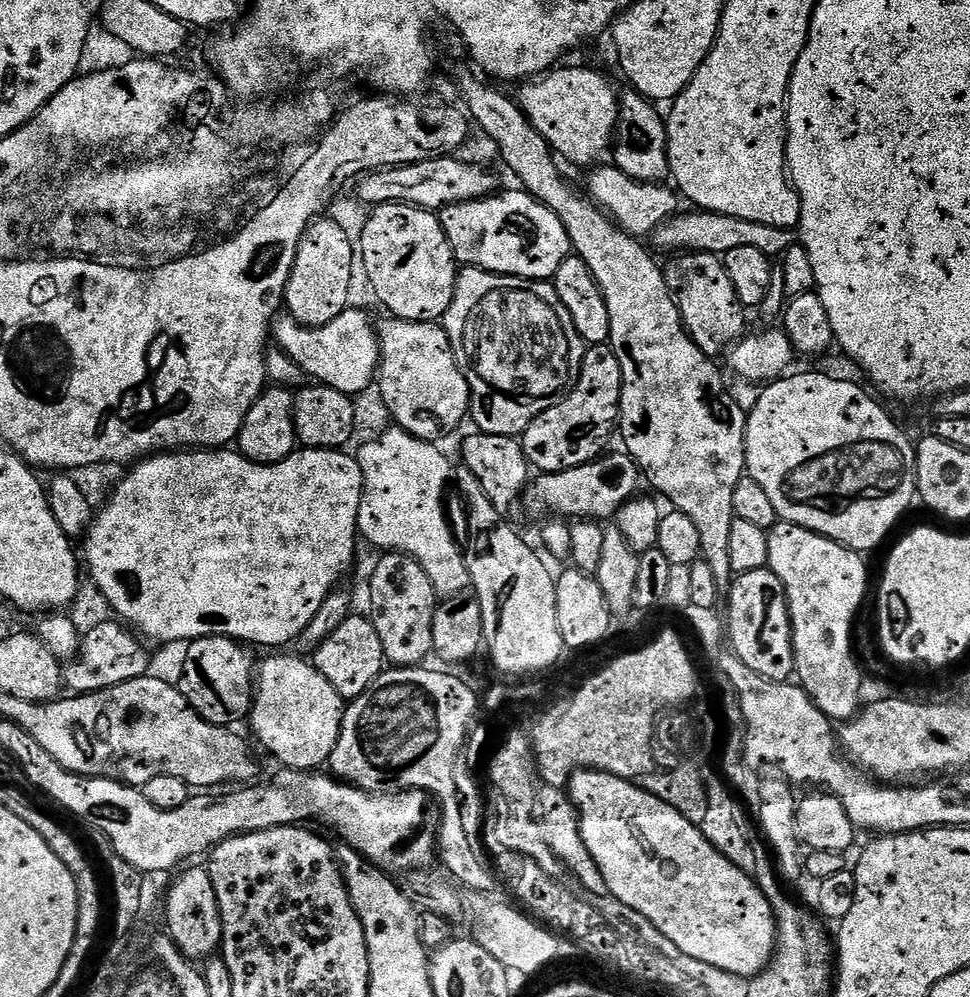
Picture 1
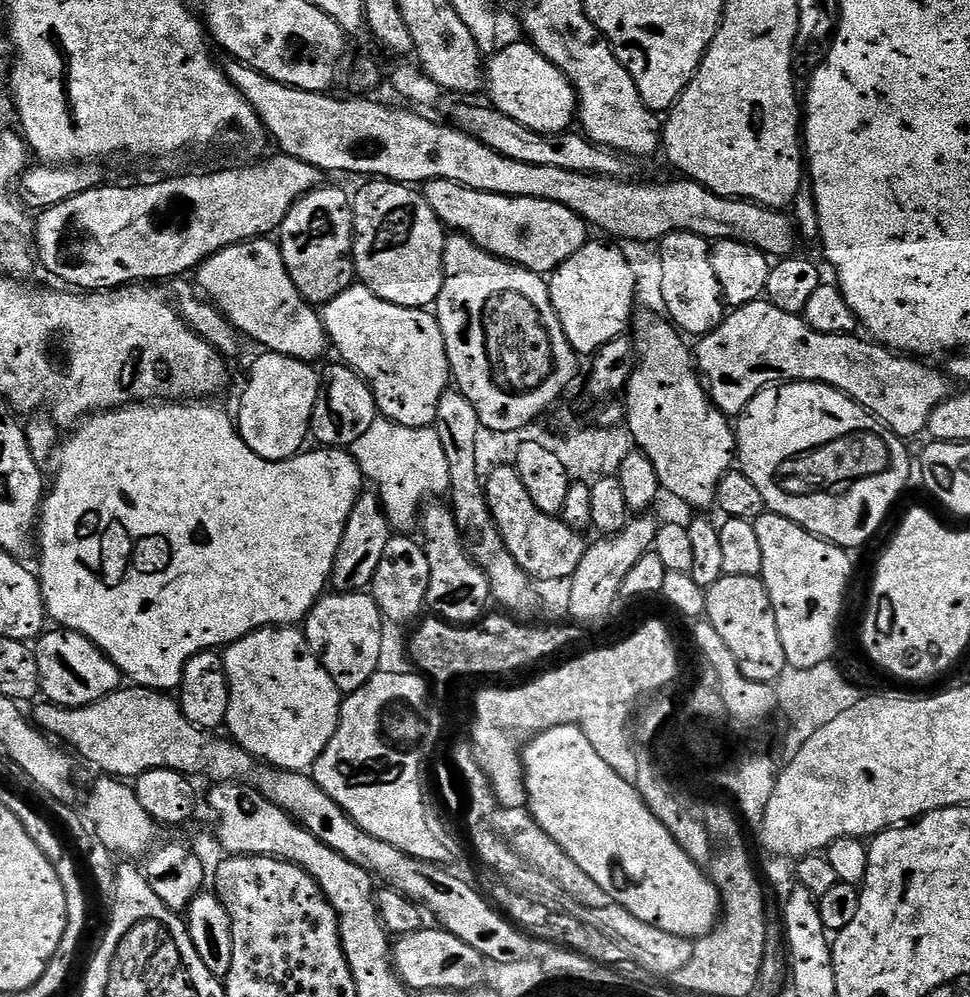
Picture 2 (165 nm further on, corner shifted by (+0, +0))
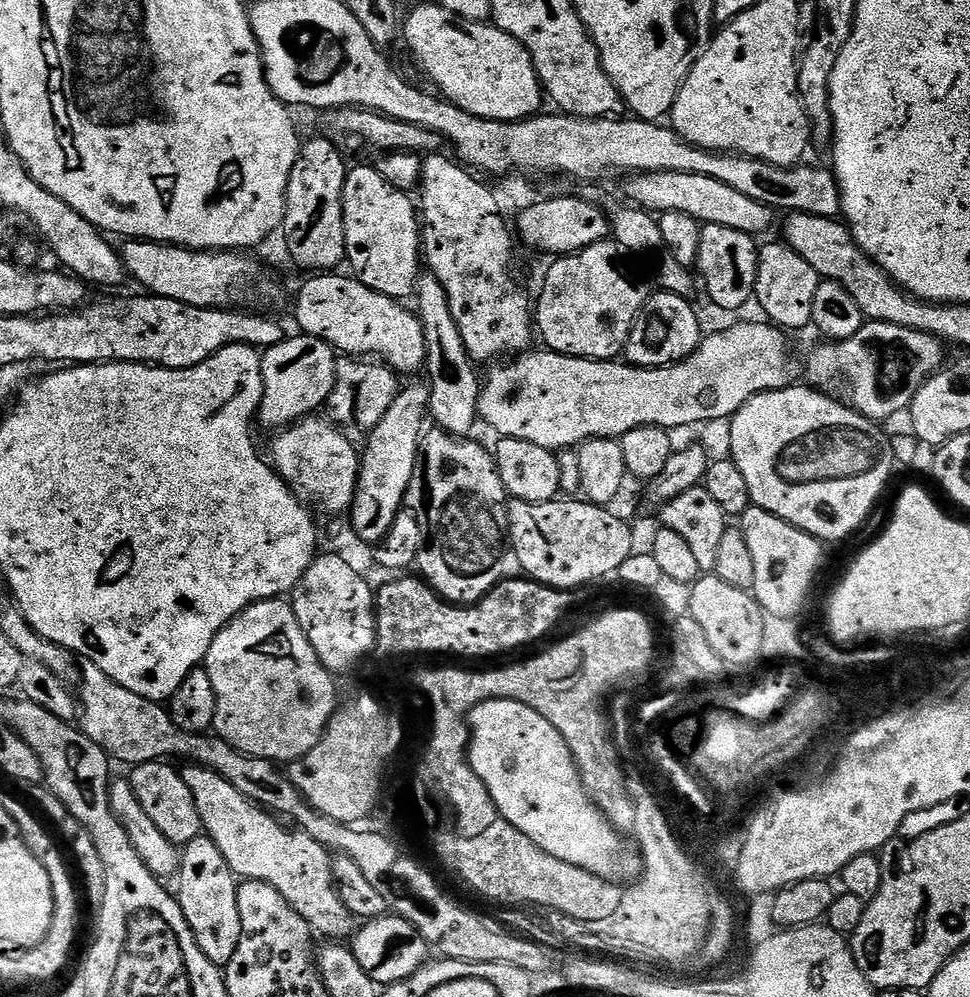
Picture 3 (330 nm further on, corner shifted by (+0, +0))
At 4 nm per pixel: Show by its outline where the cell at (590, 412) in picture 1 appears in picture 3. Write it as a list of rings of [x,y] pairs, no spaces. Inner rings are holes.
[[[663,290],[657,293],[657,296],[649,295],[645,299],[628,339],[626,360],[637,368],[664,368],[667,364],[676,364],[694,354],[702,339],[700,320],[692,309],[693,301]]]

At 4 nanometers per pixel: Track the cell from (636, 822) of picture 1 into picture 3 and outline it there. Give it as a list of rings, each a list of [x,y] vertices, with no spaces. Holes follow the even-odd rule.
[[[484,700],[474,706],[468,714],[470,739],[468,742],[468,765],[482,778],[490,798],[496,803],[499,819],[514,826],[530,838],[530,842],[546,856],[562,858],[574,866],[584,868],[592,875],[613,882],[634,881],[641,875],[642,859],[639,847],[627,835],[624,835],[604,815],[603,808],[596,803],[588,791],[580,767],[576,765],[568,743],[530,706],[517,700]]]

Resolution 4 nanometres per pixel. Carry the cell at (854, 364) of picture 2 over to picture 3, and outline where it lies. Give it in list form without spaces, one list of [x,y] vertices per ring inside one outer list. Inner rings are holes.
[[[771,322],[764,324],[732,324],[729,328],[724,328],[721,332],[712,332],[701,339],[700,344],[686,359],[680,360],[676,364],[667,364],[664,368],[637,368],[635,364],[627,362],[617,362],[616,360],[587,360],[577,356],[563,356],[560,352],[549,352],[547,350],[529,350],[507,362],[500,362],[489,374],[488,380],[483,381],[480,390],[480,414],[479,419],[484,420],[497,433],[497,437],[518,438],[526,442],[534,442],[534,446],[551,448],[553,450],[572,450],[584,443],[586,440],[610,440],[624,436],[630,430],[641,428],[642,426],[654,426],[656,428],[688,428],[691,424],[708,424],[711,420],[724,420],[736,415],[736,411],[750,398],[754,398],[763,392],[776,392],[780,388],[790,388],[797,383],[796,364],[792,361],[792,348],[788,345],[785,329],[776,327]]]

